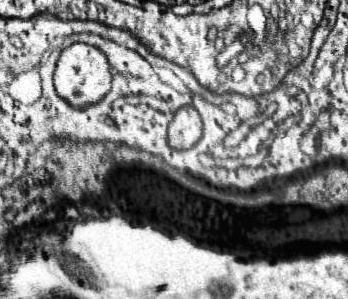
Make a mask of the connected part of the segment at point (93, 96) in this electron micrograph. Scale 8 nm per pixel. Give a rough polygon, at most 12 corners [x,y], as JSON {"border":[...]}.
{"border":[[73,43],[59,55],[55,91],[75,107],[103,99],[103,51]]}

